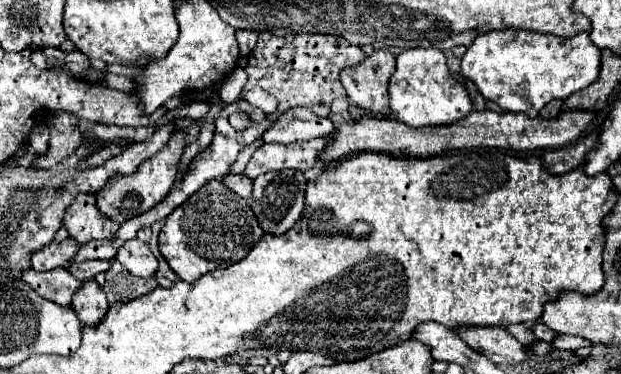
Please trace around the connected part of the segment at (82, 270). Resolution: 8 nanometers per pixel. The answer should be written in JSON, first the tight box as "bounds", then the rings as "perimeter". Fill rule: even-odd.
{"bounds":[67,259,109,281],"perimeter":[[[91,259],[91,261],[83,261],[83,263],[71,263],[67,267],[67,271],[71,275],[75,275],[79,281],[85,281],[89,277],[95,277],[97,273],[101,271],[107,271],[109,269],[109,261],[97,261],[97,259]]]}

